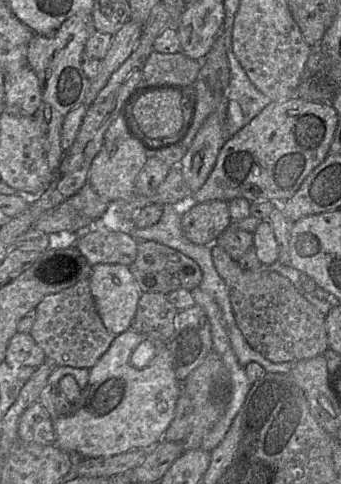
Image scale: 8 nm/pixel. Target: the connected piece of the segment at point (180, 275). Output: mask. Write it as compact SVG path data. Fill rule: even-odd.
M138 241L136 259L128 267L142 292L168 294L178 289L191 291L202 281L202 271L192 258L156 241Z

